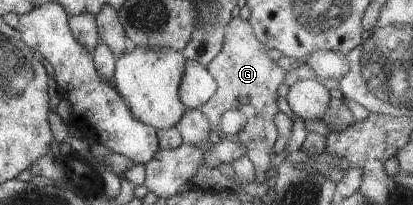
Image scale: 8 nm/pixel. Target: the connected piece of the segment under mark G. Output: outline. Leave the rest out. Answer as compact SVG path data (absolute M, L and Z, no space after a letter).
M234 17L227 24L223 49L206 66L216 79L217 91L198 108L210 121L211 130L245 148L246 156L255 166L258 184L264 183L274 142L279 137L274 117L281 112L276 100L279 97L278 87L284 82L286 74L277 61L268 58L268 50L256 38L248 19Z

